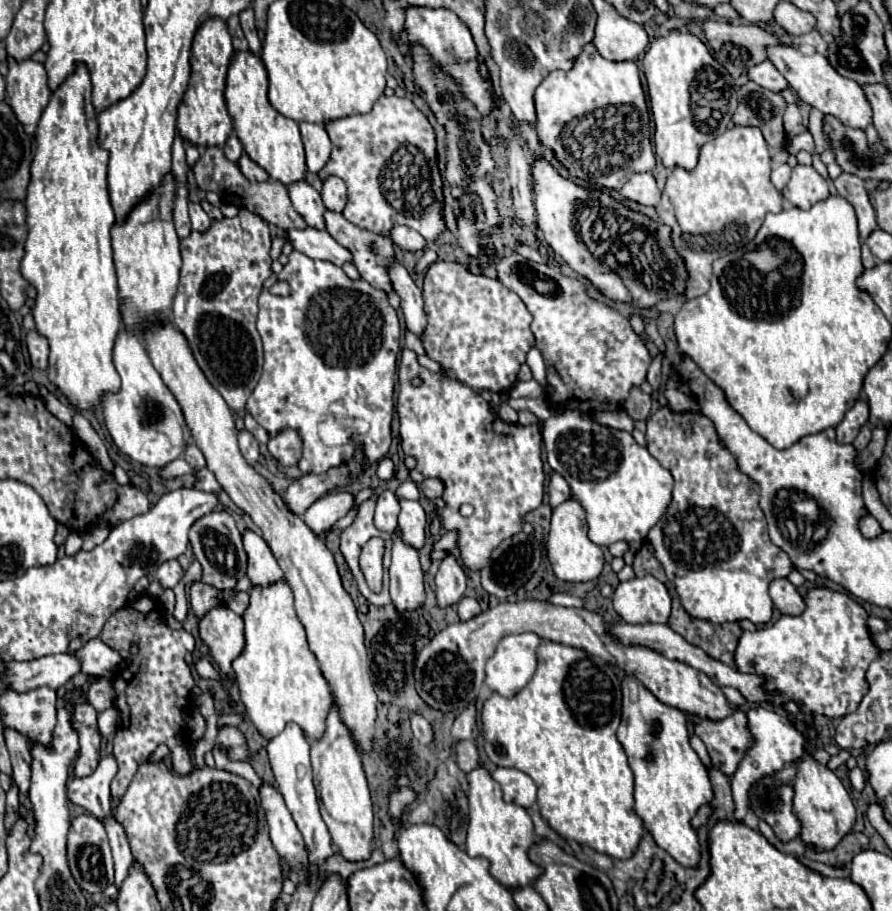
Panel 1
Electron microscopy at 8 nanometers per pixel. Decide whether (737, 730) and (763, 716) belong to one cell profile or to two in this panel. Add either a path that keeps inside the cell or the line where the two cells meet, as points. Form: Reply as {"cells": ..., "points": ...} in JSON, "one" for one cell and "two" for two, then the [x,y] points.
{"cells":"two","points":[[731,779],[741,764],[742,758],[745,758],[746,750],[749,750],[750,746],[754,745],[754,737],[749,729],[746,712]]}

